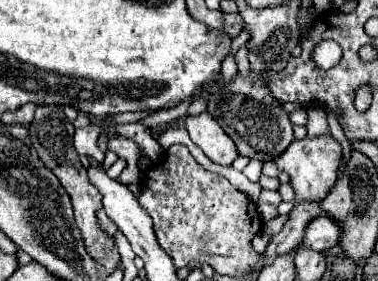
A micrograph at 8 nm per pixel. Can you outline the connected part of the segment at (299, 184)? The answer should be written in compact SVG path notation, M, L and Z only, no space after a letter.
M328 135L328 137L304 137L300 141L292 141L290 147L276 159L278 171L284 171L290 175L290 185L294 189L294 201L314 201L320 203L334 187L336 183L336 169L342 159L340 145Z

